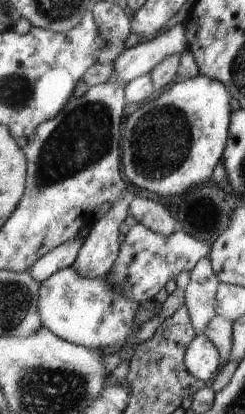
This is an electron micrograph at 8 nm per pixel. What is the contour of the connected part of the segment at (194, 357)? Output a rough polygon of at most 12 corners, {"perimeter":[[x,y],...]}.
{"perimeter":[[197,333],[184,363],[204,382],[211,381],[221,365],[216,344]]}

